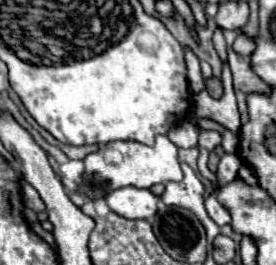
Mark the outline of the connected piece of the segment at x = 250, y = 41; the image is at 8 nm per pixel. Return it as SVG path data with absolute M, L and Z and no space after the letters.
M240 33L234 41L234 51L240 53L240 55L252 55L256 49L256 39L254 37L248 37L246 33Z

